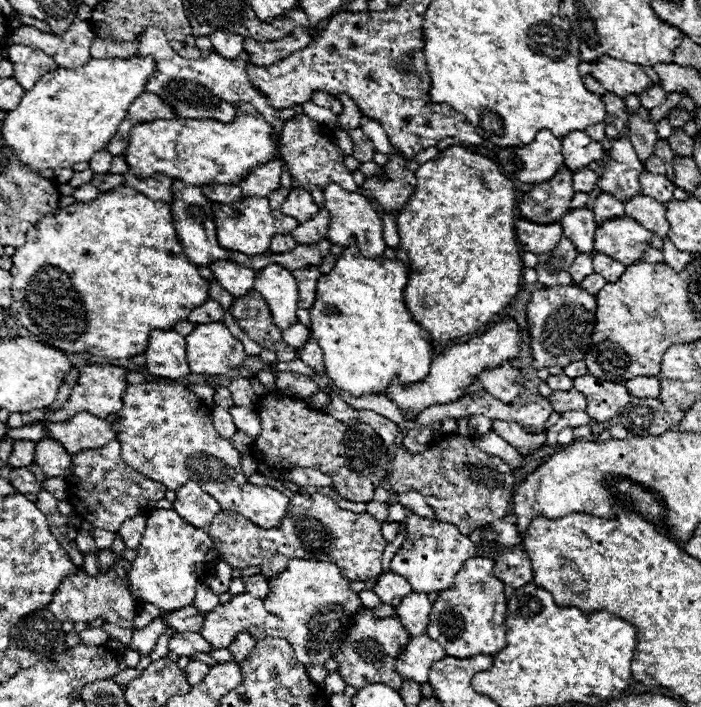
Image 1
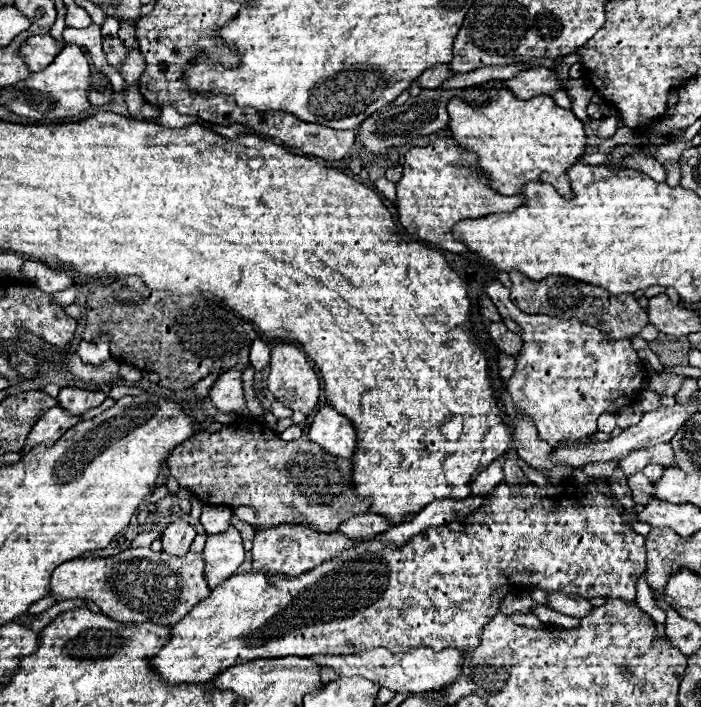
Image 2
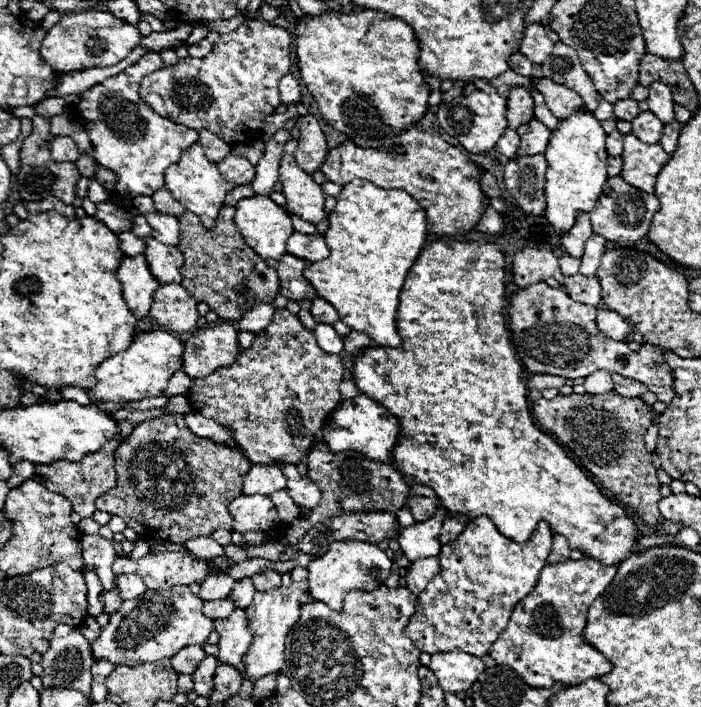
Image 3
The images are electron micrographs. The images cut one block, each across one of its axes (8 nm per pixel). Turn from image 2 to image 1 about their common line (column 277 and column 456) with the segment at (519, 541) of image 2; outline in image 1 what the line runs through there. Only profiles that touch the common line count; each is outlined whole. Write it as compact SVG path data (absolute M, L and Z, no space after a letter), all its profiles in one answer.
M470 558L456 574L454 584L442 590L432 604L430 624L426 634L446 648L448 656L470 658L476 654L498 654L506 644L506 596L504 584L492 572L494 560Z

